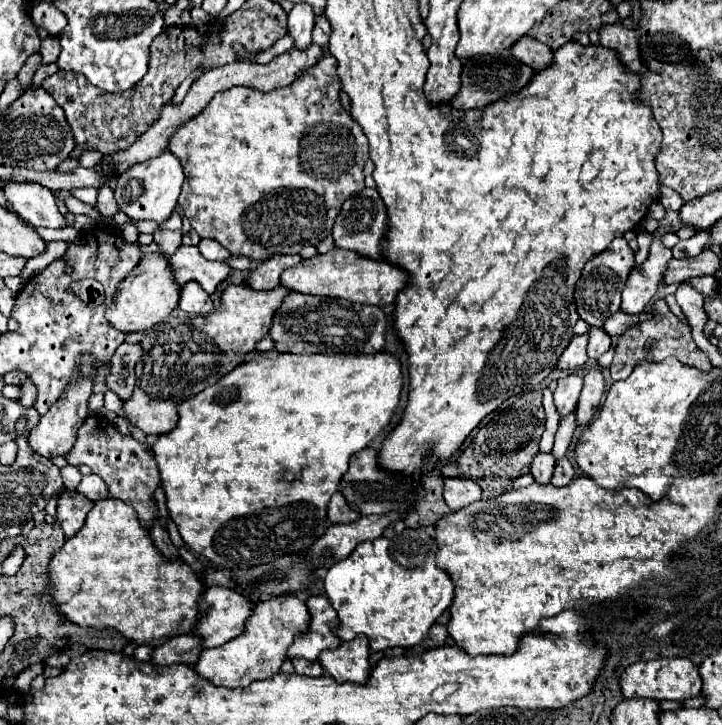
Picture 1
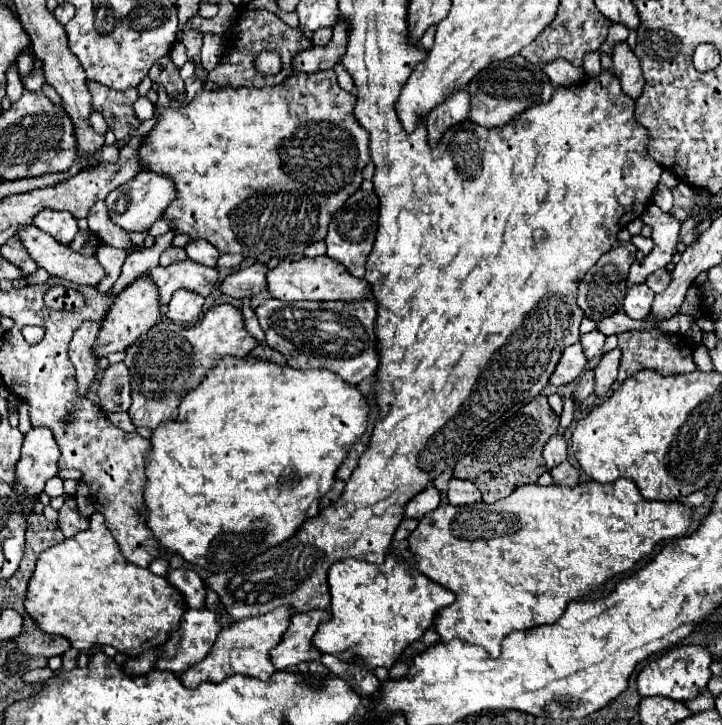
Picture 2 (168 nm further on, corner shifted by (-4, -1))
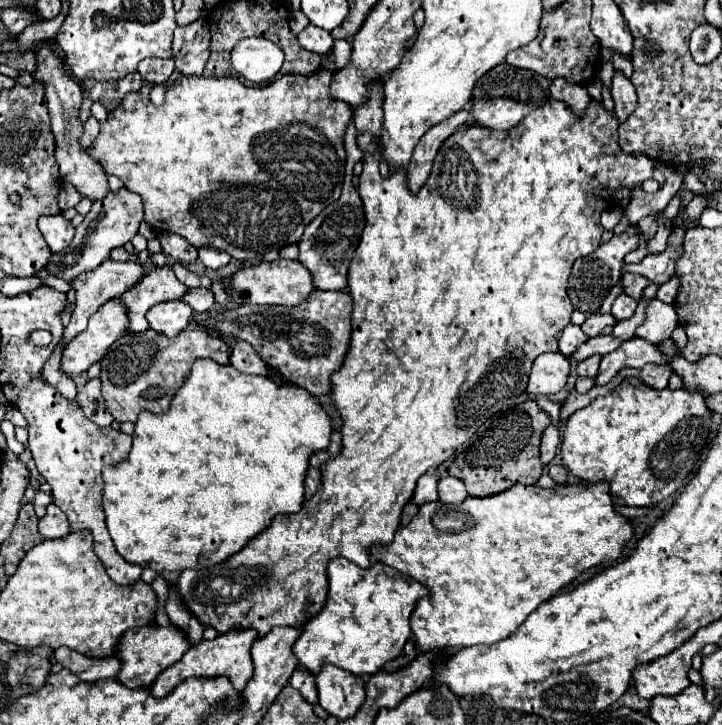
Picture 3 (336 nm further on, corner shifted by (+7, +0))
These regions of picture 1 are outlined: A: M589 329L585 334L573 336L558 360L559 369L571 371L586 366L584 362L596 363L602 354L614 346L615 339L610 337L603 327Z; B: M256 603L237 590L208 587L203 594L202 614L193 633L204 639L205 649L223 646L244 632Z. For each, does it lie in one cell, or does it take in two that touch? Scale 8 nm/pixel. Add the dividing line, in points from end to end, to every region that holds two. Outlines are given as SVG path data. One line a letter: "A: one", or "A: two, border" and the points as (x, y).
A: two, border (588, 332), (586, 352), (590, 361)
B: one

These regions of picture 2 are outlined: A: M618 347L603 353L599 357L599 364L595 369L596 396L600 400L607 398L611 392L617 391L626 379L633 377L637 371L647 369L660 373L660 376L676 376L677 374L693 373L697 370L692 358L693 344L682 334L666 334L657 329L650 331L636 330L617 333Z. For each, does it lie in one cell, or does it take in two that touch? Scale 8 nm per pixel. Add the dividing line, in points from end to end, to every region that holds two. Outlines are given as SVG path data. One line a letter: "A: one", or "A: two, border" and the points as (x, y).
A: two, border (619, 347), (621, 352), (620, 361), (616, 379), (610, 387), (611, 391)

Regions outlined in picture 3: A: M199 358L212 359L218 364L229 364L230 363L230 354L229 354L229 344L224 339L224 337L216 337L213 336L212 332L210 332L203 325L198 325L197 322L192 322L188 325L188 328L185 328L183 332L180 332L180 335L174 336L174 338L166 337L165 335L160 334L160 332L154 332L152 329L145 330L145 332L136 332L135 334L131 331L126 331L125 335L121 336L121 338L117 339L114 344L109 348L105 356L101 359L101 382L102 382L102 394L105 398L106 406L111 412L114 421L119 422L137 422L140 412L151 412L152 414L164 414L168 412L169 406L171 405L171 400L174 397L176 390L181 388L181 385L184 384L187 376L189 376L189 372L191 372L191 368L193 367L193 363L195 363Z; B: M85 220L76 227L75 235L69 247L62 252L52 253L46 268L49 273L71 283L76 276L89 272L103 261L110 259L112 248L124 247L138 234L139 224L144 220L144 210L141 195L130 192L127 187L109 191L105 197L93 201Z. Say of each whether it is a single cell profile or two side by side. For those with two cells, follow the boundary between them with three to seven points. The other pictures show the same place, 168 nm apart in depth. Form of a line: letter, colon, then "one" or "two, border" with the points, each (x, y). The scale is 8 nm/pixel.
A: one
B: one

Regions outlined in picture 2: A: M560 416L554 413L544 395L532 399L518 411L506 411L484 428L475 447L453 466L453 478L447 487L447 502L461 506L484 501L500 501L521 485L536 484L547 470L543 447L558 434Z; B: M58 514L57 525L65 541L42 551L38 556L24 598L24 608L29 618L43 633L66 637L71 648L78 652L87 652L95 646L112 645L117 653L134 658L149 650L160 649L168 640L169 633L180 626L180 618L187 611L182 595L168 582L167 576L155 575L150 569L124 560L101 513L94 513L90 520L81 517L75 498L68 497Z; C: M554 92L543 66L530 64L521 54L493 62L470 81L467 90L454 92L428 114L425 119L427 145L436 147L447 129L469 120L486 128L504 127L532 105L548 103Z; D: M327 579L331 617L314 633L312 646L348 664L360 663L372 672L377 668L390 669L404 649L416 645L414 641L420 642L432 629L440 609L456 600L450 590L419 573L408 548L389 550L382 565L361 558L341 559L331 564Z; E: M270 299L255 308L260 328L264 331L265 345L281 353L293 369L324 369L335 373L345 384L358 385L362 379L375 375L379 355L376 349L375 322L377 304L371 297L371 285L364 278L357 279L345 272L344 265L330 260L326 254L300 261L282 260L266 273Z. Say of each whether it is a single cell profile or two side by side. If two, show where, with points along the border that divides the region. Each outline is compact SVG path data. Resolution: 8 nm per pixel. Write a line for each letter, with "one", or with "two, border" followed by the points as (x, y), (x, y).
A: two, border (453, 478), (470, 480), (479, 491), (483, 500)
B: two, border (89, 520), (87, 528), (71, 537), (65, 538)
C: two, border (467, 90), (470, 104), (468, 111), (469, 119)
D: one
E: two, border (370, 297), (327, 301), (271, 298)

